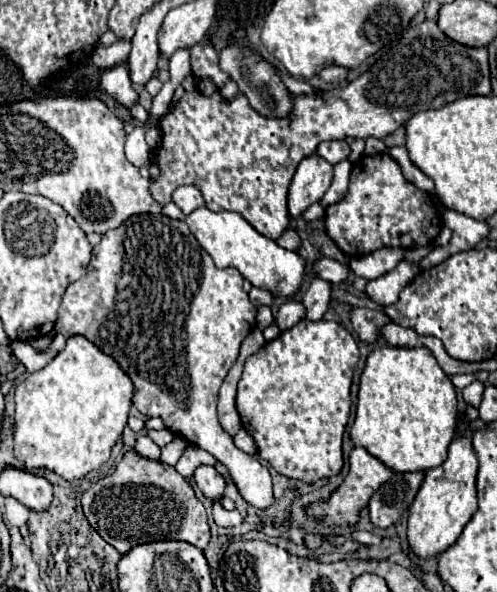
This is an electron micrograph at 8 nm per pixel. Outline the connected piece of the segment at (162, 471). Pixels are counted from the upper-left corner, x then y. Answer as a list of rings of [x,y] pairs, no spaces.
[[[135,450],[123,456],[111,476],[93,482],[83,492],[81,504],[89,524],[121,554],[139,544],[163,540],[189,542],[199,550],[205,550],[209,544],[207,514],[189,482],[173,466],[143,458]]]

